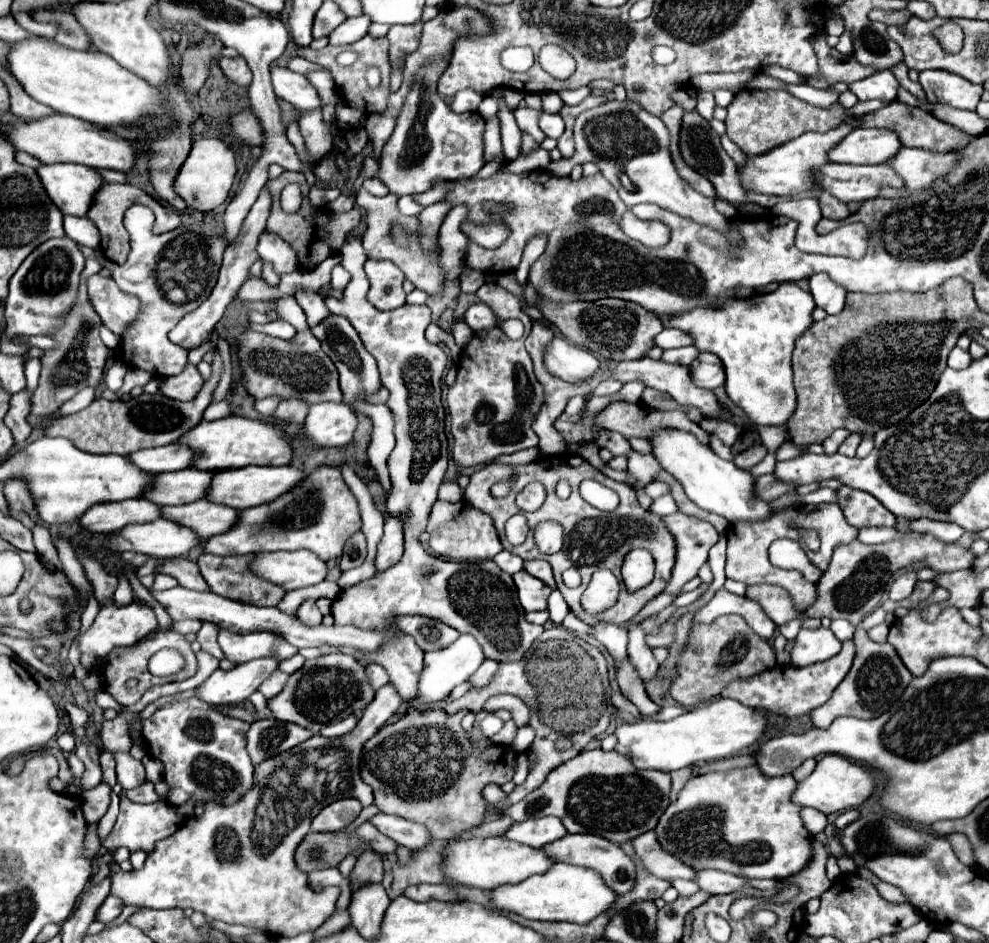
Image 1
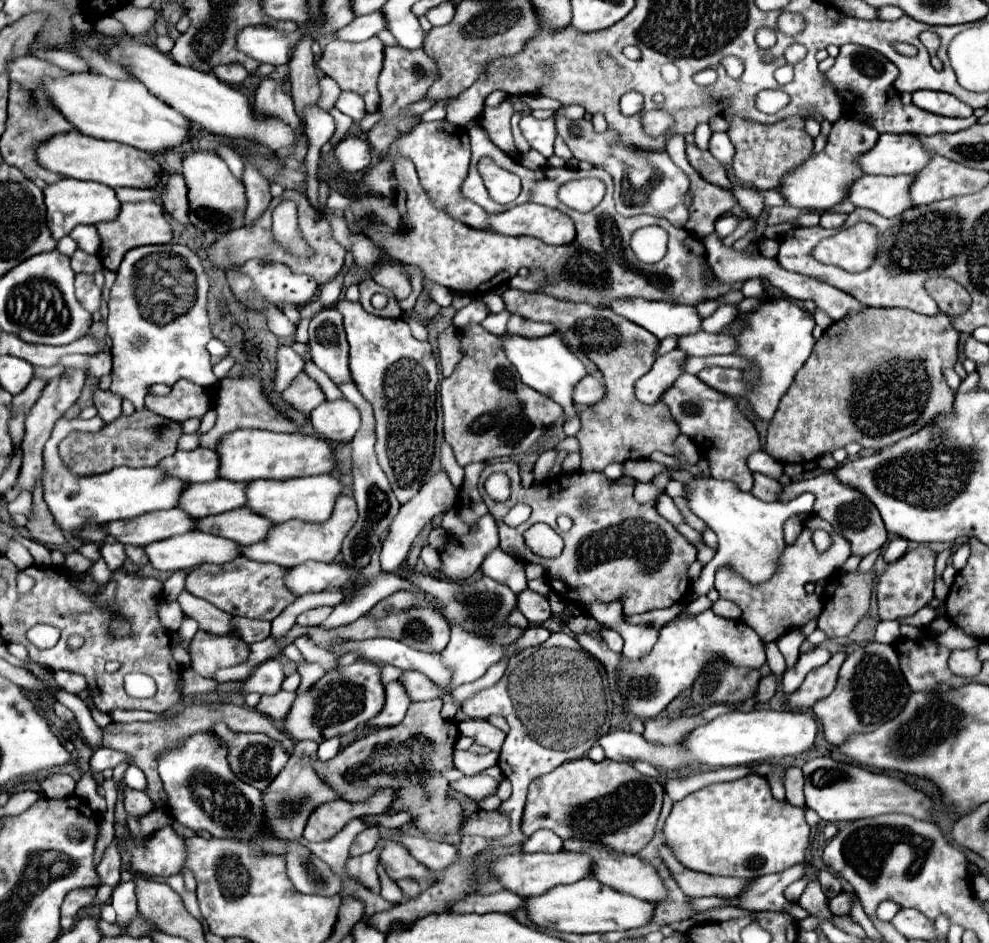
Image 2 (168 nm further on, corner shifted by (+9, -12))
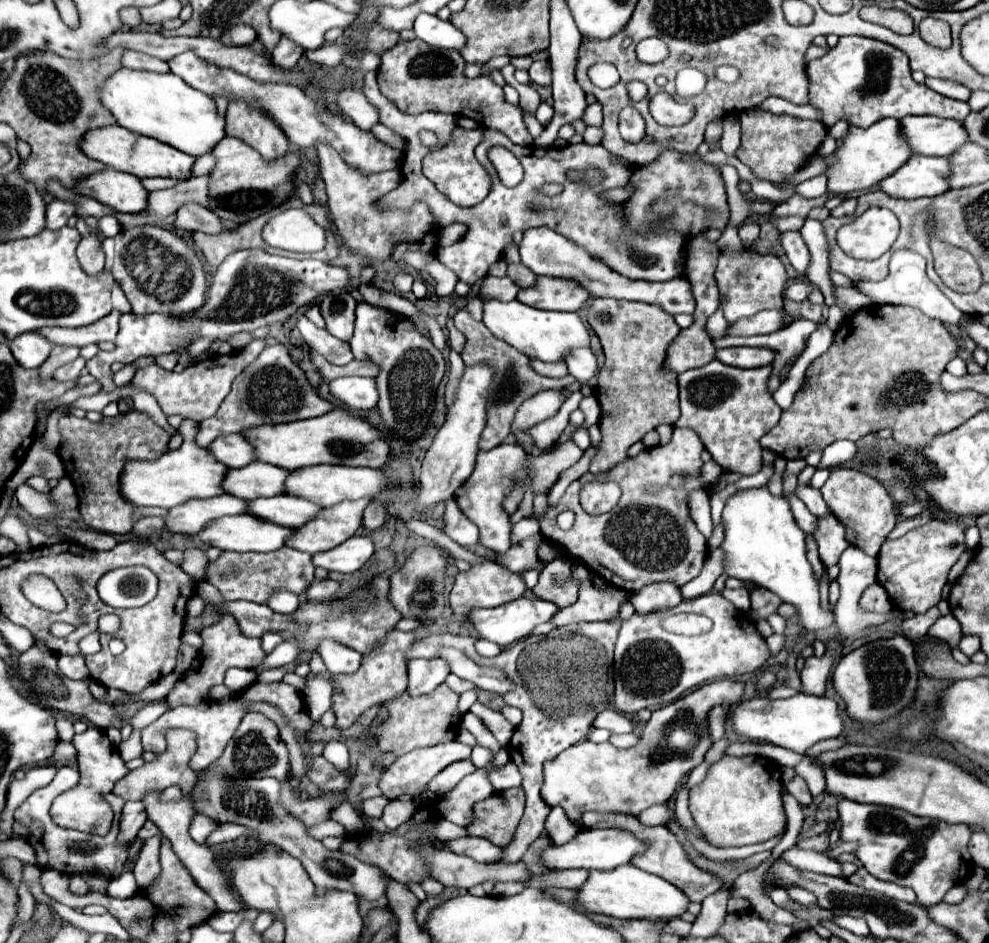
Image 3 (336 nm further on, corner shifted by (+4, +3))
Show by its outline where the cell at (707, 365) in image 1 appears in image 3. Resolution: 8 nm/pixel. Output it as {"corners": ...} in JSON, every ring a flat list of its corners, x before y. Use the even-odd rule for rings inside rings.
{"corners":[[726,347,716,351,716,359,732,367,752,369,770,365,774,361,774,351,768,347]]}

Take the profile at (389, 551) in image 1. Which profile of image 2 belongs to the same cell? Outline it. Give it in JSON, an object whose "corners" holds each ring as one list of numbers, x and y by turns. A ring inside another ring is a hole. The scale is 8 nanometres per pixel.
{"corners":[[437,472,435,476,431,476,421,486,421,492,417,492,417,496,413,500,409,500,407,504,403,504,399,508,399,514,391,522,389,532,383,540,383,548,381,548,381,568,385,572,399,570,407,560,407,554,409,554,409,548,411,548,413,540,419,536,419,532,425,528,425,524,429,524,435,514,447,512,455,504,455,498,457,498,457,492,455,492,455,488,453,488,453,484,451,484,451,480,447,478,445,472]]}

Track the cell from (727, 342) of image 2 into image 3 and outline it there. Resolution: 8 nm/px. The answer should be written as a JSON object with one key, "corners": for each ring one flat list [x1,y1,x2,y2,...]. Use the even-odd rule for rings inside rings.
{"corners":[[784,309,760,311,754,317,746,317,728,327,728,335,762,335,774,333,784,327]]}

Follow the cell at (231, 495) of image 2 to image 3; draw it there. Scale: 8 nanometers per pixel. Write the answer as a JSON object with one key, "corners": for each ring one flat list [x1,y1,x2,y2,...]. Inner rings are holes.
{"corners":[[260,463,260,465,246,465,246,469,232,469,226,475,226,491,230,495,242,499,258,499,258,497,274,497,286,493,284,481,288,477,288,469]]}

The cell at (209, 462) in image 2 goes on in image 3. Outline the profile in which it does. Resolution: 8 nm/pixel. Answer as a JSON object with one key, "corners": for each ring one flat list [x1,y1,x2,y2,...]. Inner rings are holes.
{"corners":[[244,435,218,437,218,441,214,441,214,445,210,445,208,449,214,453,214,457,218,457,218,461,230,465,232,469,246,467,256,461,254,445]]}

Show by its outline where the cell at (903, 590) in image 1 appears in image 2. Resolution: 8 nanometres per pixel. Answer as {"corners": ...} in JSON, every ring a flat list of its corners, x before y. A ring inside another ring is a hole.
{"corners":[[917,546,907,550,897,562,893,562,877,580,877,604,881,620,897,620,901,616,911,616,919,608,927,606,933,598,935,584,935,552,927,546]]}

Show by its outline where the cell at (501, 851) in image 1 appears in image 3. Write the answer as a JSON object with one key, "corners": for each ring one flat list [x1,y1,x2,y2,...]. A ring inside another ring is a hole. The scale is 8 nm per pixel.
{"corners":[[584,829,578,837,566,845,554,845,544,849,542,861,548,869,616,869,620,865,628,865,636,855,642,855,648,849,644,841,640,841,632,831,626,829]]}

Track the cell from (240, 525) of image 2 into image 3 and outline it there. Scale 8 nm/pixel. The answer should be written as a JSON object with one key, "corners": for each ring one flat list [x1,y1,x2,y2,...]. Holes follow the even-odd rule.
{"corners":[[278,495,250,501,250,515,274,521,276,525,286,525,290,529,306,525,310,519,318,517,320,511,322,511,320,505,310,503,308,499,296,495]]}

